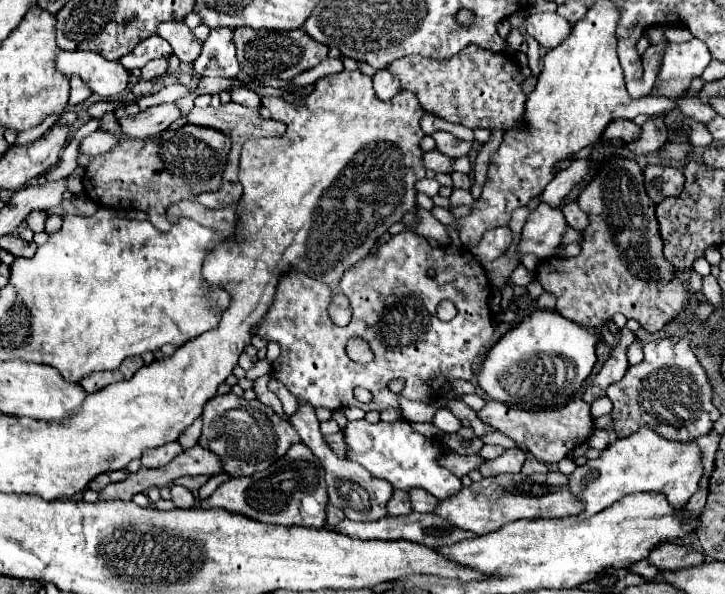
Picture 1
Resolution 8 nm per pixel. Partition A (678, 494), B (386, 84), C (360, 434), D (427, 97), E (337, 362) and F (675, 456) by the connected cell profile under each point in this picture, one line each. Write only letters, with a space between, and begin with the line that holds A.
A F
B
C
D
E

